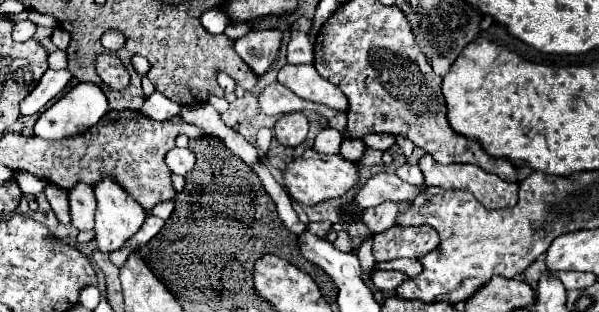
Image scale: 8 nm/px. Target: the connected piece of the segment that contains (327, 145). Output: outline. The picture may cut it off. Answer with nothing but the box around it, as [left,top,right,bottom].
[313,127,343,155]

